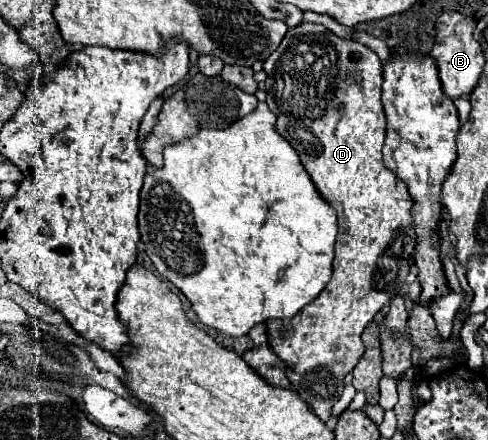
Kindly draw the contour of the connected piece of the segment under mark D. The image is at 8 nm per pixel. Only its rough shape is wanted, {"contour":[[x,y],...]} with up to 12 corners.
{"contour":[[303,22],[263,64],[337,210],[325,290],[267,340],[323,422],[407,276],[383,64]]}

